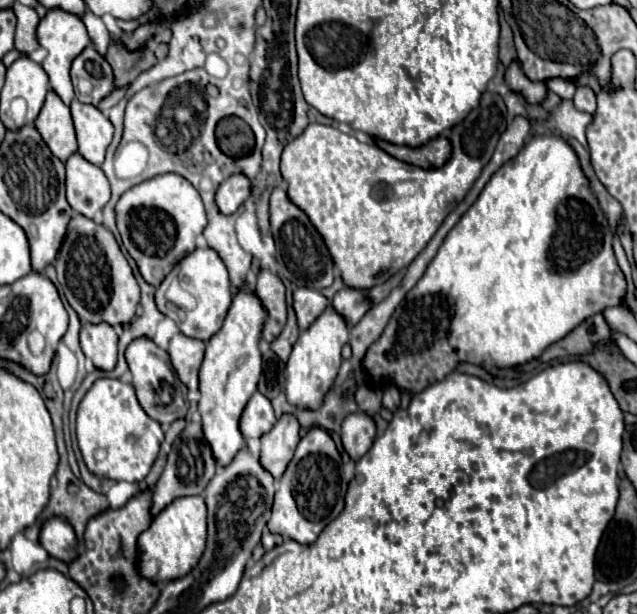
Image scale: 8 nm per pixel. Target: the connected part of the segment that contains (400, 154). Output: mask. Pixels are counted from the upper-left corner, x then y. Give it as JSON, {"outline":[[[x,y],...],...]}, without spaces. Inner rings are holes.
{"outline":[[[440,136],[430,140],[426,146],[420,148],[408,148],[408,146],[394,146],[394,144],[386,144],[378,140],[378,146],[384,148],[390,156],[408,162],[412,166],[420,166],[420,168],[440,168],[448,162],[450,154],[452,154],[452,146],[450,140]]]}

